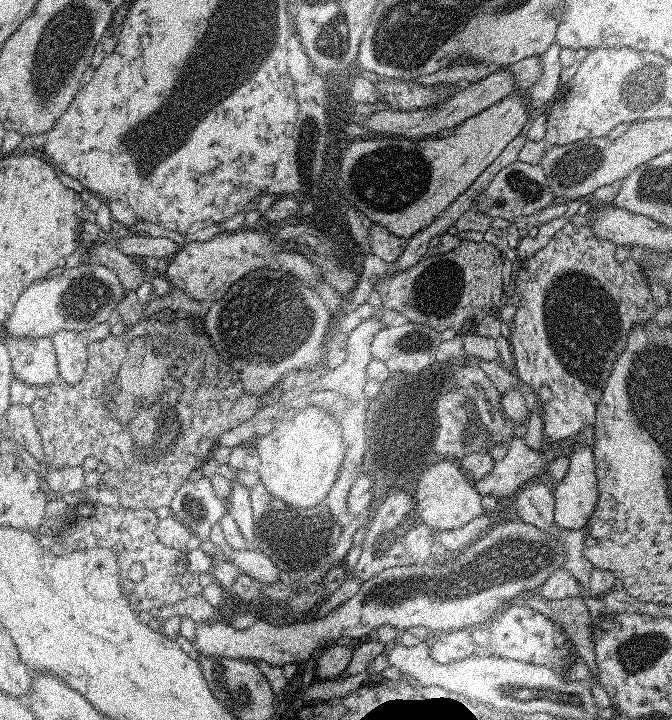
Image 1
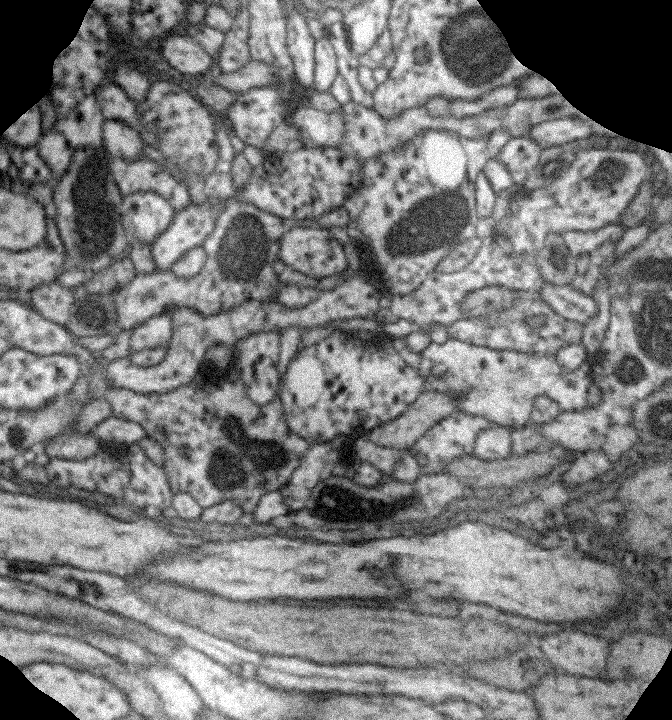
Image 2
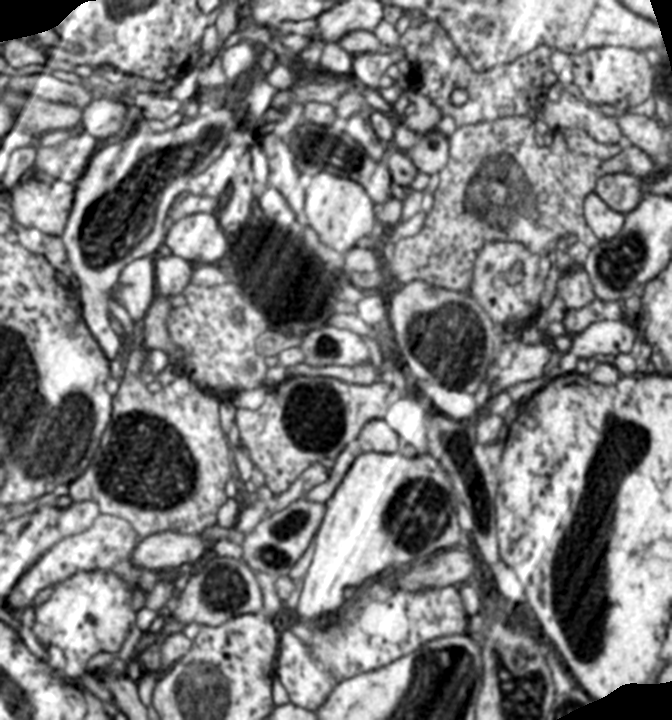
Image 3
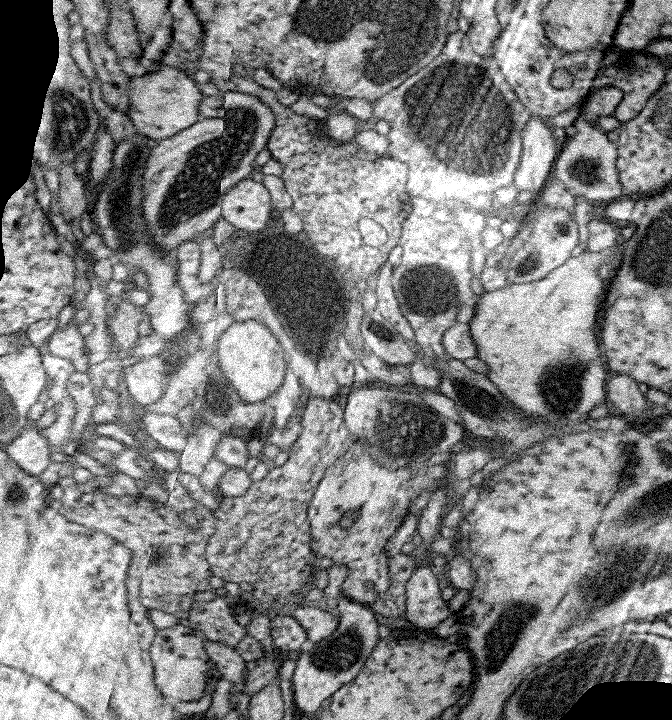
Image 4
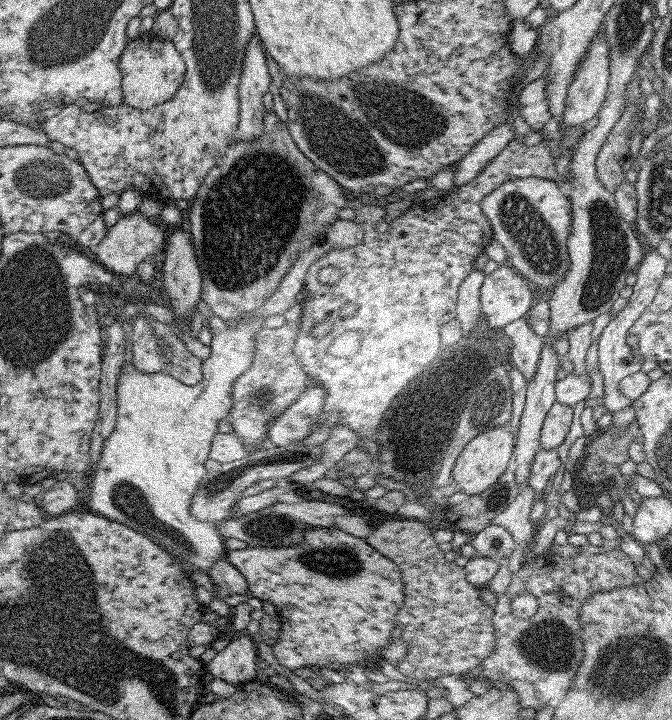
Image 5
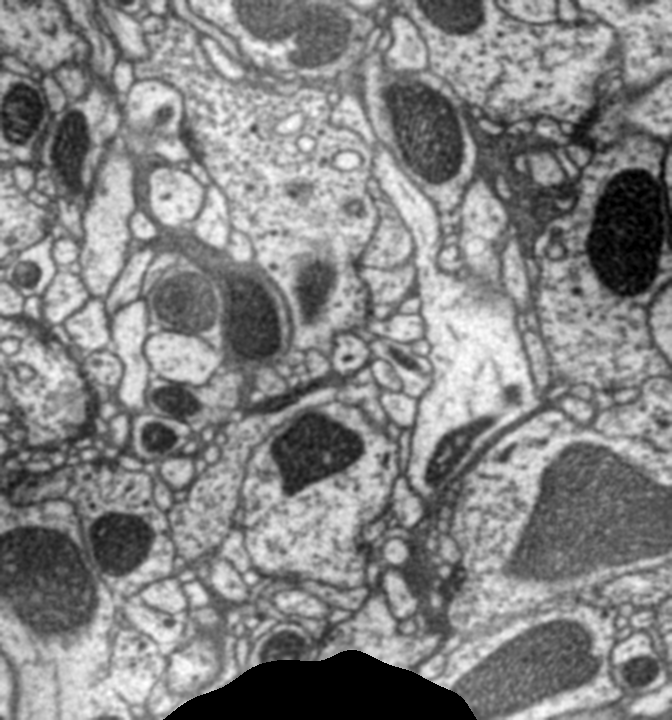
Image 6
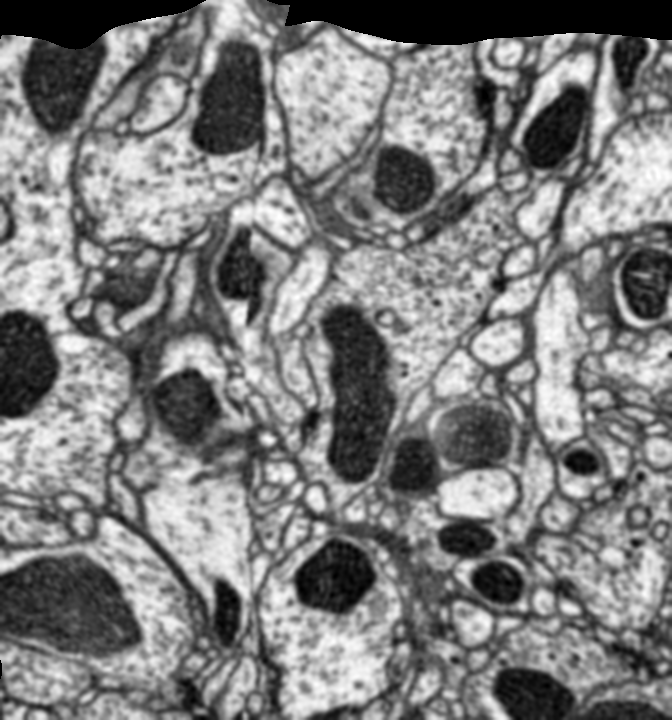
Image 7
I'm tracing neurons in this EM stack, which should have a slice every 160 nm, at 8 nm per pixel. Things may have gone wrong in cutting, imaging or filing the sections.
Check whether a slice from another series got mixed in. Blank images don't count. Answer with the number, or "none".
2

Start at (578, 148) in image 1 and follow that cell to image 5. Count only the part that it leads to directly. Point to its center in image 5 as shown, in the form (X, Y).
(133, 238)

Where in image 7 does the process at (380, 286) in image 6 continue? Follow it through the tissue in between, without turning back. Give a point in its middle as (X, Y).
(238, 273)

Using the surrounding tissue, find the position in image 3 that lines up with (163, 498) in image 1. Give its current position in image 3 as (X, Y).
(458, 136)

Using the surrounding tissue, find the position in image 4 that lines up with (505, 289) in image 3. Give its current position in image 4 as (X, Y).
(362, 505)

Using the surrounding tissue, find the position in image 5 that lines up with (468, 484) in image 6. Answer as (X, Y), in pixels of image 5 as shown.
(168, 577)

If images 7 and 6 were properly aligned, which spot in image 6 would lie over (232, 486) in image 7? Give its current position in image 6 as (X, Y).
(444, 362)

